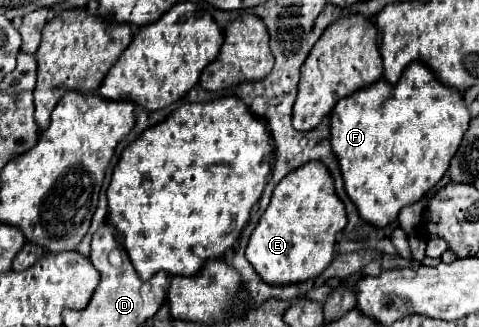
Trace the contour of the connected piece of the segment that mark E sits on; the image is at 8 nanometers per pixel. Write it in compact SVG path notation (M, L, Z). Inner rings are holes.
M311 161L283 177L273 193L269 209L257 223L249 245L247 261L267 285L291 285L319 277L335 257L337 233L347 225L347 213L333 189L329 169Z

